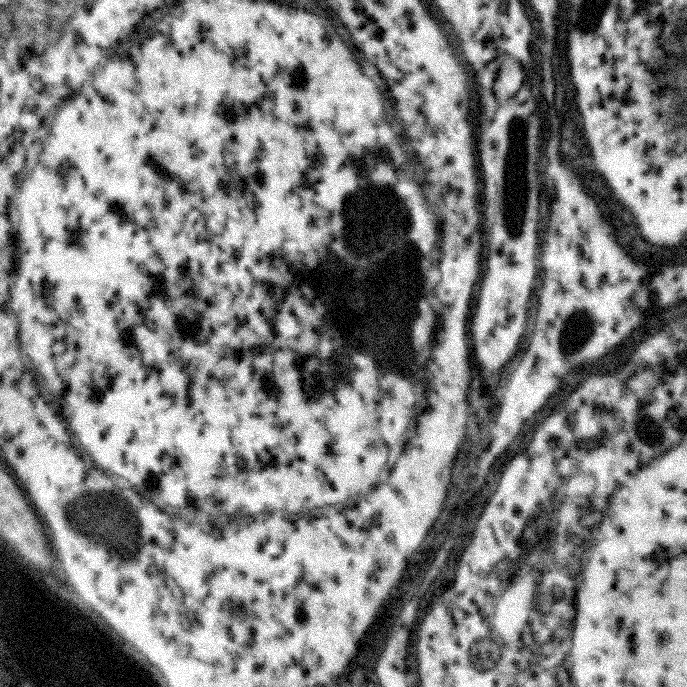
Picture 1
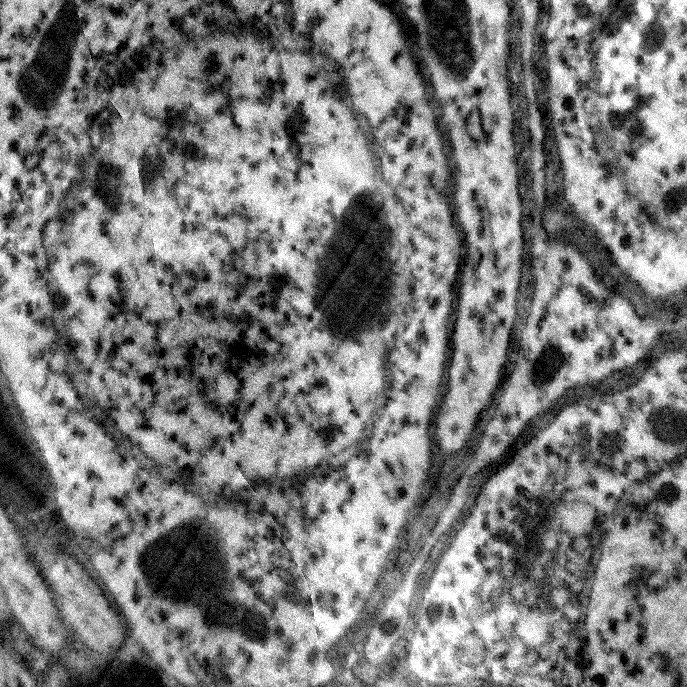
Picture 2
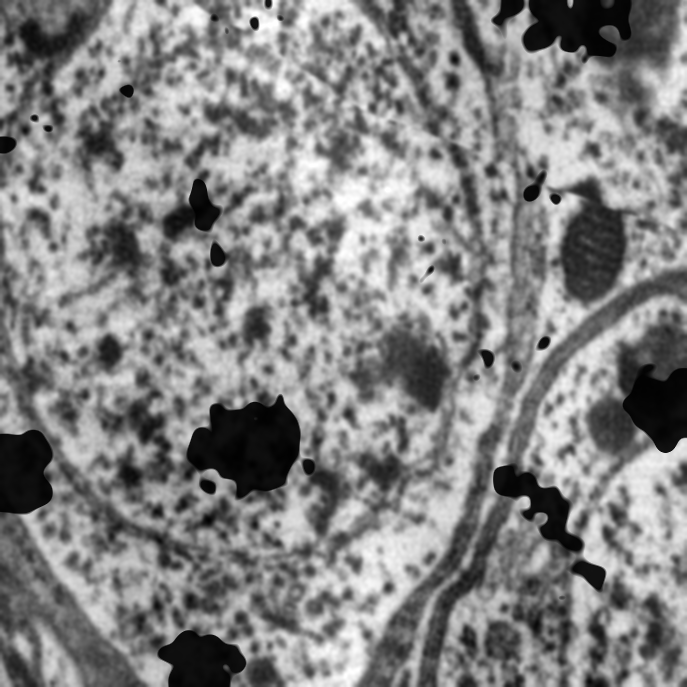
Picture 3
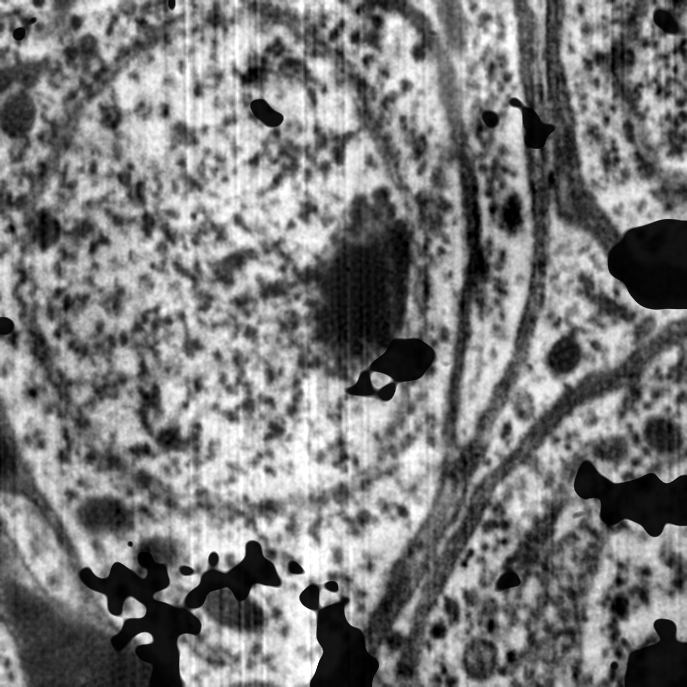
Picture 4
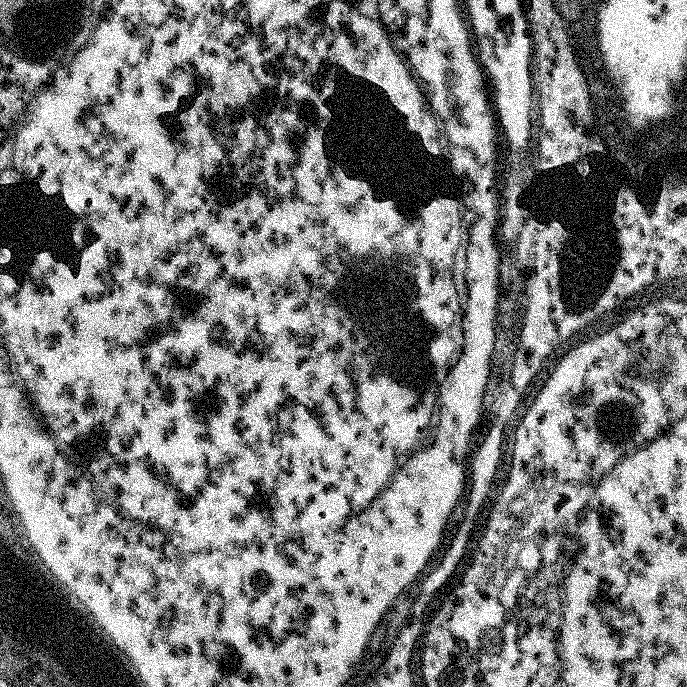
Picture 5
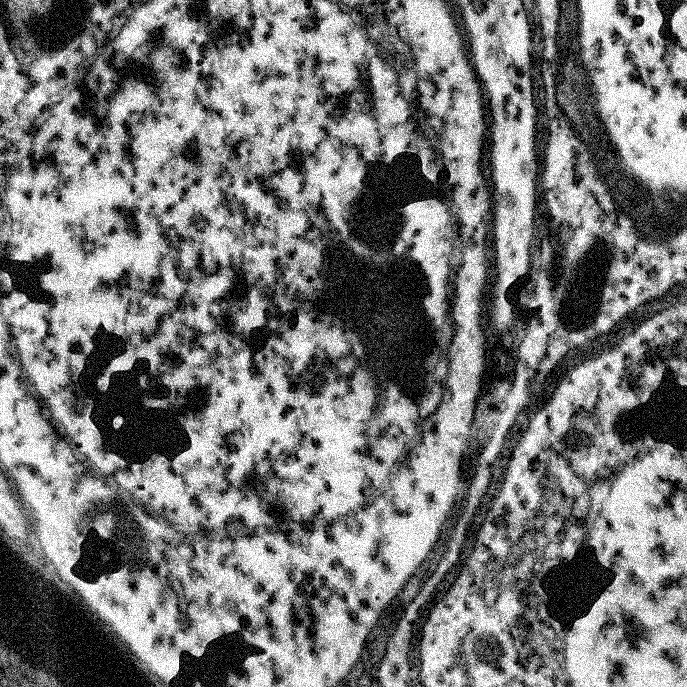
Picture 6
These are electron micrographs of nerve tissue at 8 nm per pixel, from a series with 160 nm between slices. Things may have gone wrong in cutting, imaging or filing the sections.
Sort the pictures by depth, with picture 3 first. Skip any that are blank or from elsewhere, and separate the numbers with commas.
3, 5, 6, 1, 4, 2

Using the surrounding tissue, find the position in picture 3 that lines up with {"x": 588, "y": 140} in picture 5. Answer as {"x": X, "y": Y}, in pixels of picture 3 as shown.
{"x": 578, "y": 135}

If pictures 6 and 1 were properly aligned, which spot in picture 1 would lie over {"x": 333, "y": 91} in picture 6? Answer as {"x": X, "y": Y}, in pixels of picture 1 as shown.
{"x": 333, "y": 91}

